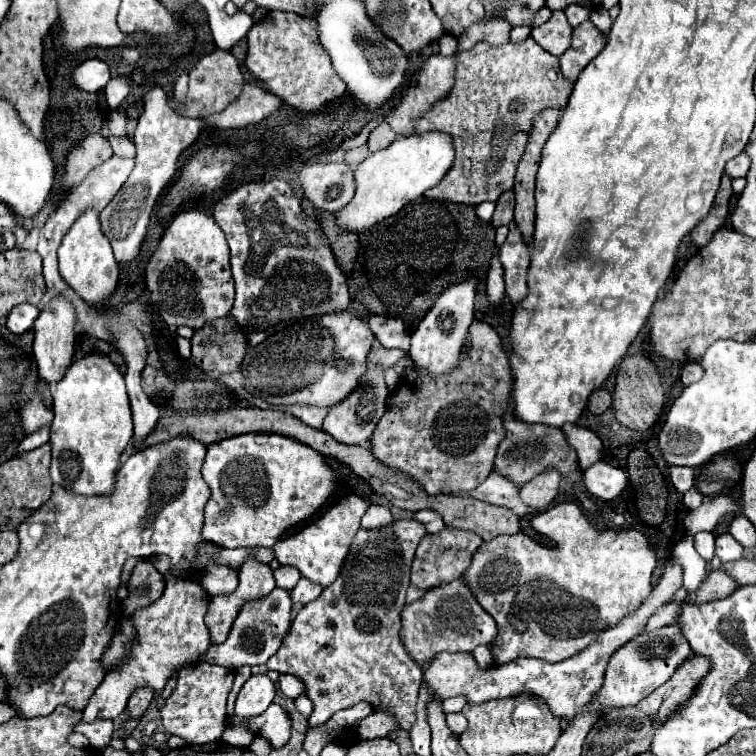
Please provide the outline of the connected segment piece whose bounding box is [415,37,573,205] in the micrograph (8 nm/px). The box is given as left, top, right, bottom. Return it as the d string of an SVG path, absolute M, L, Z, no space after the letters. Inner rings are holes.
M531 37L521 45L507 43L507 45L495 47L489 43L477 43L473 49L459 51L457 67L455 67L455 83L453 83L451 91L443 99L439 99L415 123L415 133L443 131L443 133L451 135L453 147L455 147L455 161L453 161L451 169L425 195L429 199L453 201L453 203L465 203L465 205L497 201L503 191L513 187L519 157L523 155L529 131L533 127L531 119L535 119L537 113L547 107L565 109L571 89L573 89L573 83L563 79L563 75L561 75L559 59L555 55L547 53L543 47L539 47Z

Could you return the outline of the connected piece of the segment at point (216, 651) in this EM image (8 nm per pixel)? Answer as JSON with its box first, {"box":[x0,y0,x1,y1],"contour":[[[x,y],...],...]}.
{"box":[201,587,293,669],"contour":[[[275,587],[271,595],[261,597],[259,601],[247,601],[247,605],[243,605],[239,615],[235,617],[227,641],[221,645],[211,645],[209,651],[201,657],[201,661],[221,665],[227,669],[239,669],[243,665],[253,667],[253,665],[265,663],[281,647],[283,637],[291,629],[291,607],[293,607],[293,601],[289,591],[279,587]]]}

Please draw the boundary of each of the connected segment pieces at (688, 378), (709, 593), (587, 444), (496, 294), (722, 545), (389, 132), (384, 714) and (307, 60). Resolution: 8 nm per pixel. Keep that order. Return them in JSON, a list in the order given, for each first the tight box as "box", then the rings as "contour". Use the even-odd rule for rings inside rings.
[{"box":[681,363,703,385],"contour":[[[689,363],[683,367],[683,373],[681,373],[683,385],[691,385],[691,383],[699,381],[701,377],[703,377],[703,367],[699,363]]]},{"box":[695,571,739,601],"contour":[[[715,571],[707,577],[705,585],[701,587],[701,591],[697,593],[695,601],[711,601],[711,599],[721,599],[721,597],[729,597],[735,589],[739,587],[739,583],[735,583],[735,579],[725,573],[725,571]]]},{"box":[561,423,601,469],"contour":[[[565,423],[561,427],[567,435],[567,441],[575,447],[577,455],[579,455],[579,465],[581,469],[587,469],[593,465],[593,461],[599,461],[601,459],[601,439],[589,431],[589,429],[583,429],[583,427],[577,427],[573,423]]]},{"box":[487,255,505,303],"contour":[[[495,255],[489,267],[489,275],[487,275],[487,295],[491,303],[499,303],[501,297],[505,293],[505,283],[503,283],[503,267],[499,263],[499,257]]]},{"box":[715,533,745,563],"contour":[[[729,533],[719,535],[719,537],[715,539],[715,543],[717,543],[717,557],[719,557],[723,563],[727,563],[727,561],[737,561],[737,559],[741,559],[743,553],[745,553],[745,549],[743,549]]]},{"box":[367,125,397,151],"contour":[[[377,125],[377,129],[371,131],[371,137],[367,141],[369,151],[379,151],[387,145],[391,145],[391,141],[395,141],[397,133],[391,129],[391,125]]]},{"box":[355,711,399,739],"contour":[[[373,711],[369,717],[361,719],[355,725],[355,733],[359,739],[375,739],[387,737],[391,731],[397,731],[399,725],[393,721],[393,713],[389,711]]]},{"box":[245,11,347,113],"contour":[[[269,11],[265,13],[247,33],[247,59],[245,59],[247,69],[265,83],[265,87],[269,89],[269,93],[279,95],[279,99],[297,109],[297,111],[305,111],[305,113],[315,113],[315,111],[323,111],[339,101],[343,101],[343,95],[347,93],[343,81],[339,81],[325,49],[319,45],[317,41],[317,29],[315,23],[309,21],[307,17],[301,17],[297,13],[285,13],[285,11]]]}]

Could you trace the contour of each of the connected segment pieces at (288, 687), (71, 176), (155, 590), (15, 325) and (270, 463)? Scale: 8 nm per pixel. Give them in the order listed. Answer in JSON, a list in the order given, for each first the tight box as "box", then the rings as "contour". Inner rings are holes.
[{"box":[277,675,307,699],"contour":[[[279,675],[279,681],[277,683],[279,683],[281,693],[285,697],[289,697],[289,699],[297,699],[299,695],[305,695],[307,693],[305,683],[299,677],[295,677],[295,675]]]},{"box":[63,133,113,187],"contour":[[[93,133],[89,137],[85,137],[85,141],[81,141],[75,149],[71,149],[71,153],[67,157],[63,183],[67,187],[79,185],[91,169],[95,169],[97,165],[107,161],[111,155],[113,155],[113,151],[111,151],[107,137],[103,137],[101,133]]]},{"box":[123,559,165,613],"contour":[[[141,559],[131,573],[127,587],[129,587],[129,597],[123,601],[123,609],[125,613],[133,613],[157,601],[165,589],[165,583],[163,575],[153,567],[153,563]]]},{"box":[7,303,39,335],"contour":[[[23,303],[23,305],[17,305],[9,317],[7,317],[7,329],[15,335],[21,335],[25,331],[29,331],[35,323],[35,319],[39,317],[39,307],[35,305],[29,305],[29,303]]]},{"box":[201,433,337,549],"contour":[[[247,433],[211,445],[203,463],[203,479],[211,489],[211,497],[205,505],[205,525],[201,535],[225,549],[273,547],[285,529],[311,517],[337,489],[335,473],[321,453],[277,433]]]}]

